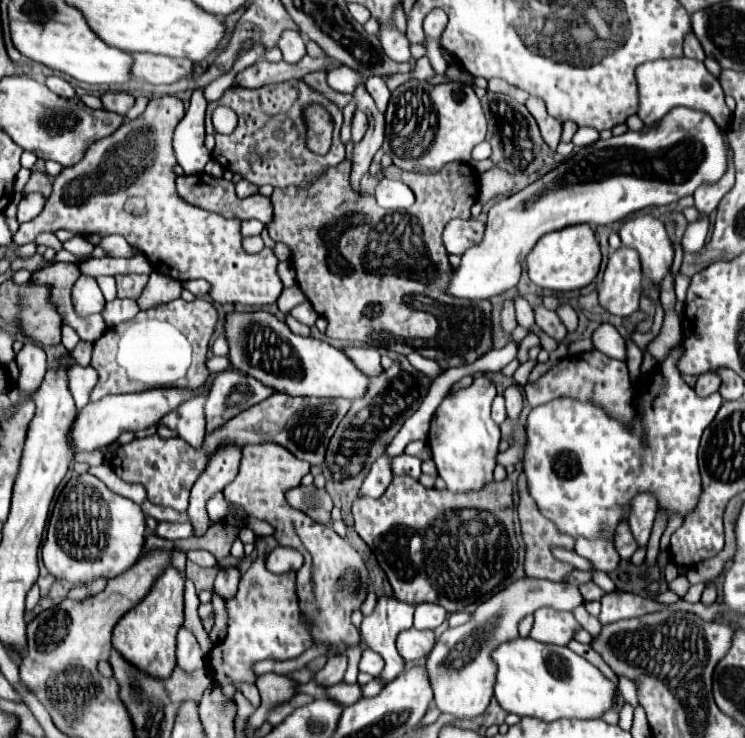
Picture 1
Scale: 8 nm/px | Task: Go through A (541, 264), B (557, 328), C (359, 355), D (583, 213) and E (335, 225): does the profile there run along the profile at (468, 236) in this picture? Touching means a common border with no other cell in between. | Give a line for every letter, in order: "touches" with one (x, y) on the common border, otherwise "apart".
A: apart
B: apart
C: apart
D: touches (478, 242)
E: touches (444, 230)

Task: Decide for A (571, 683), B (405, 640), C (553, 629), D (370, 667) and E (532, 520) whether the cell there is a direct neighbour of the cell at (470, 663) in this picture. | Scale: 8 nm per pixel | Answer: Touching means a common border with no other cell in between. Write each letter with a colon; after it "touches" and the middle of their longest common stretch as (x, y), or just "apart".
A: touches (493, 661)
B: touches (432, 648)
C: touches (551, 607)
D: apart
E: touches (543, 578)

